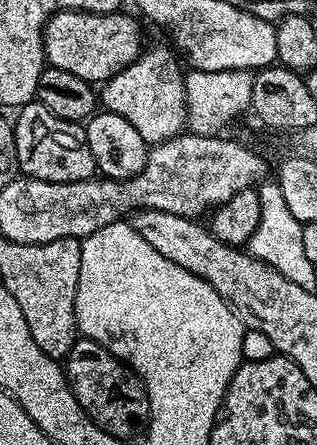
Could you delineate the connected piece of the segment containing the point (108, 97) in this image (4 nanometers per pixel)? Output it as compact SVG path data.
M149 46L148 48L145 48L143 52L141 52L139 58L134 60L131 65L127 66L126 69L118 72L118 74L115 75L114 78L109 79L108 82L103 84L103 87L100 91L100 103L101 106L110 112L114 112L114 114L118 116L123 116L126 121L129 121L129 123L138 131L138 133L141 134L142 139L144 143L149 145L155 145L157 143L164 143L168 139L172 139L178 134L181 134L183 132L183 129L185 128L186 122L186 97L185 97L185 85L184 85L184 69L181 65L181 62L179 61L179 58L175 55L175 52L171 48L164 48L164 47L152 47Z

